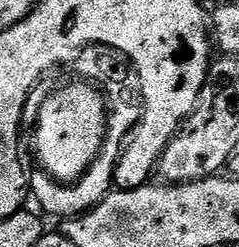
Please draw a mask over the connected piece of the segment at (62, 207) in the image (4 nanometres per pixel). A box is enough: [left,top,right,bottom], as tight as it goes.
[32,43,144,217]

